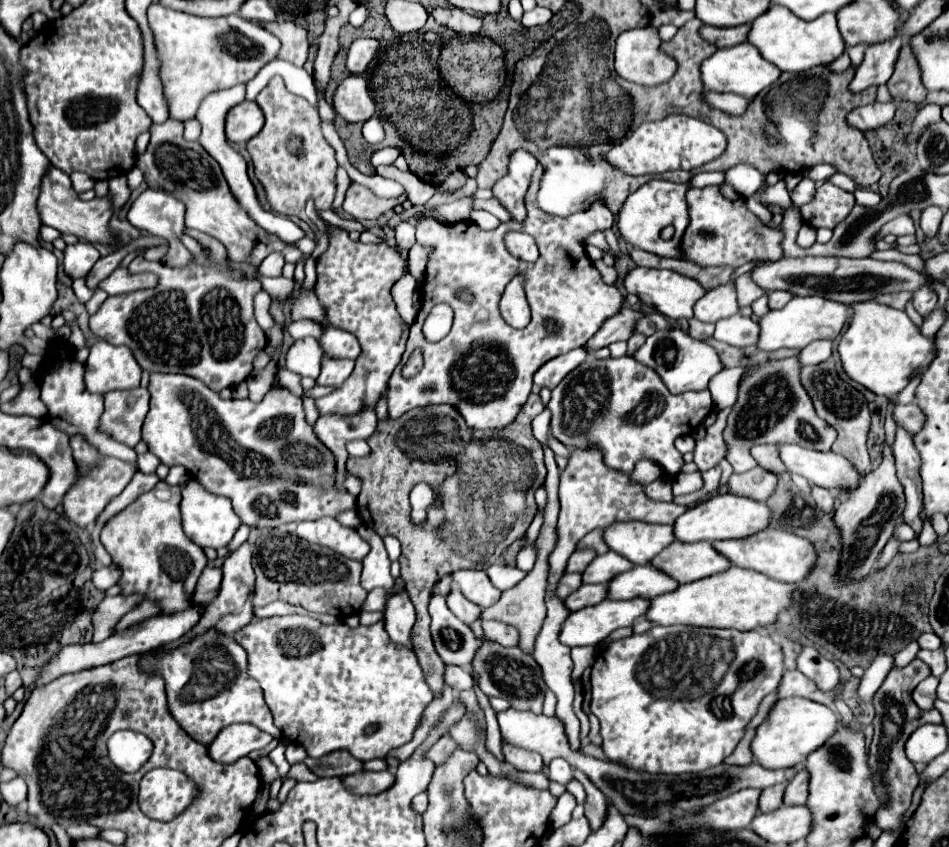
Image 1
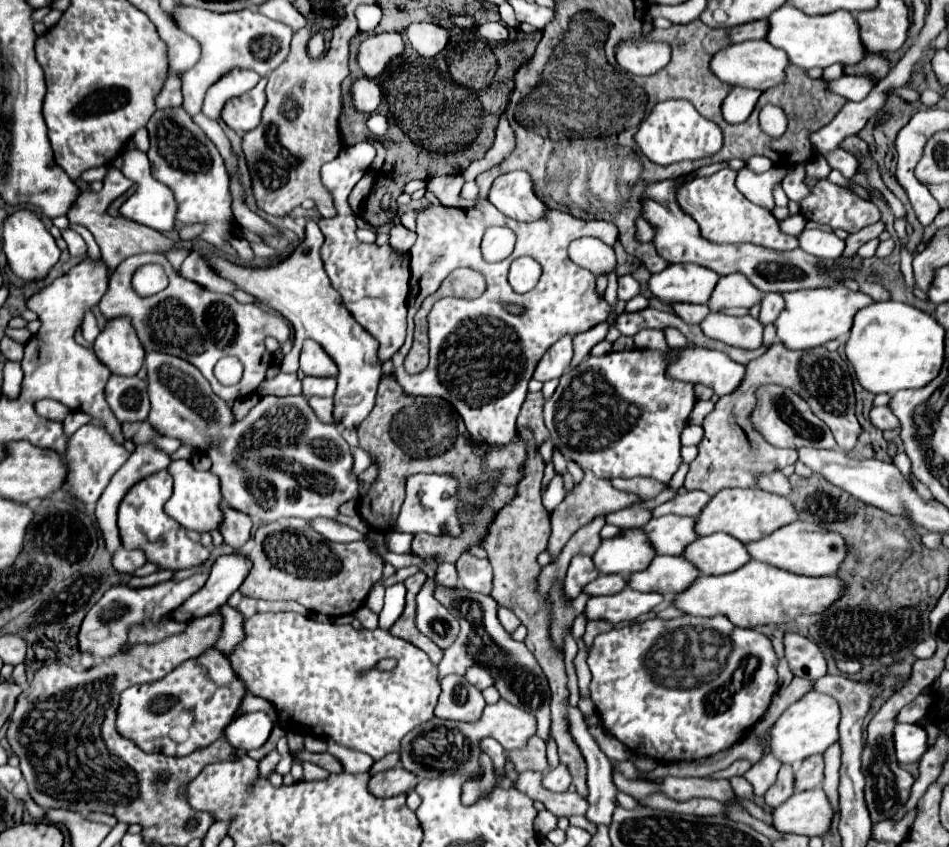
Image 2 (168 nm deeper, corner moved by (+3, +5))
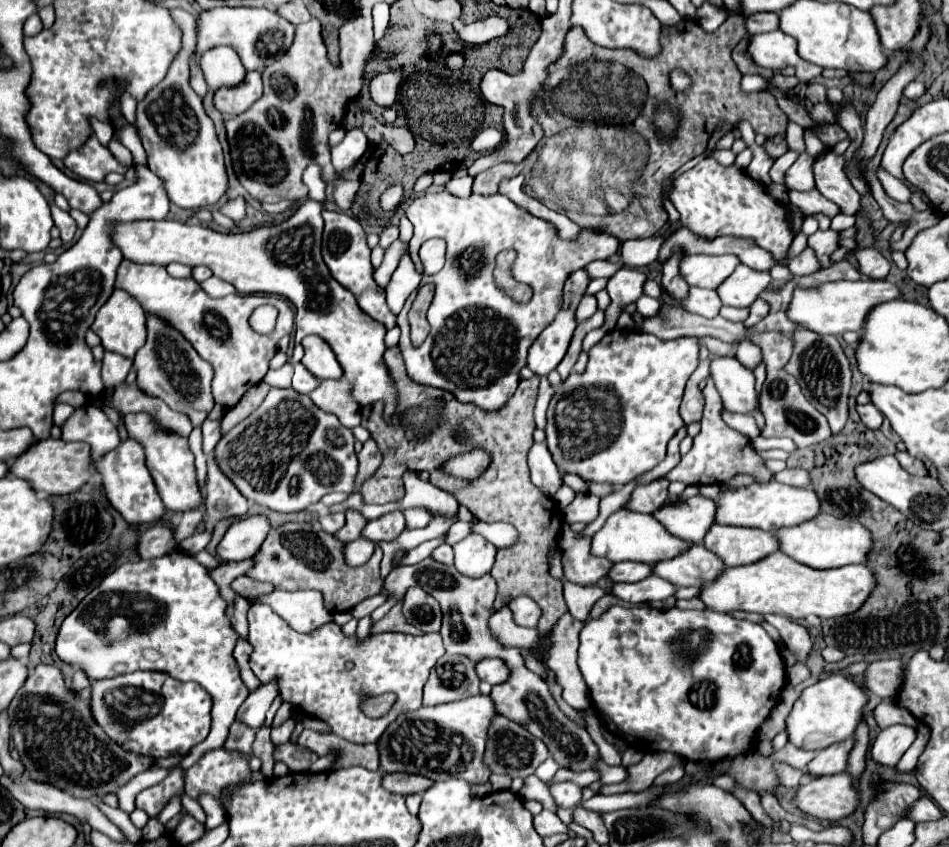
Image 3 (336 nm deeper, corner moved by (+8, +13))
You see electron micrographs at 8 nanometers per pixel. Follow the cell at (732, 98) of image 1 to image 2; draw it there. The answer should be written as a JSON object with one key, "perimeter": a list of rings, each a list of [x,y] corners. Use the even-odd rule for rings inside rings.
{"perimeter":[[[733,87],[733,91],[723,101],[723,117],[727,119],[727,123],[743,123],[755,109],[759,95],[761,91]]]}

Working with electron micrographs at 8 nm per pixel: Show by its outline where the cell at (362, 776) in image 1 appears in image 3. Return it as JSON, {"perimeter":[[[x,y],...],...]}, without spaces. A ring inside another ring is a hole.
{"perimeter":[[[384,773],[382,777],[382,787],[400,793],[400,795],[410,795],[410,793],[422,793],[428,789],[430,779],[424,779],[422,775],[412,775],[412,773]]]}

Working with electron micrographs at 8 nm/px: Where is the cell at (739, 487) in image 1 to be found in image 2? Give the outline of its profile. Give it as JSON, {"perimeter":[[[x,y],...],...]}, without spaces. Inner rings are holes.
{"perimeter":[[[775,471],[775,473],[769,473],[769,475],[761,475],[757,479],[757,483],[759,483],[759,487],[763,491],[777,493],[777,495],[785,495],[785,497],[791,491],[791,483],[789,483],[789,479],[781,471]]]}

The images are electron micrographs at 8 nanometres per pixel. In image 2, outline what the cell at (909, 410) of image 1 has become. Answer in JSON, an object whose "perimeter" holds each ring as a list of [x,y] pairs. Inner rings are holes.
{"perimeter":[[[873,407],[871,413],[869,413],[869,419],[871,423],[881,429],[881,431],[887,431],[887,429],[897,429],[899,427],[899,421],[897,417],[891,413],[889,407]]]}

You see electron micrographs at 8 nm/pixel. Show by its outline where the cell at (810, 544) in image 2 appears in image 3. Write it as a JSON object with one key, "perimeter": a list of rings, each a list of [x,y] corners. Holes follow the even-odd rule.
{"perimeter":[[[816,515],[810,521],[798,523],[794,527],[782,527],[776,533],[780,551],[788,557],[792,557],[794,561],[808,565],[812,569],[832,569],[832,567],[844,567],[844,565],[852,565],[852,563],[864,563],[866,553],[870,551],[872,539],[868,535],[868,531],[864,531],[864,527],[860,527],[860,523],[856,521],[848,521],[848,519],[838,519],[832,515]]]}

